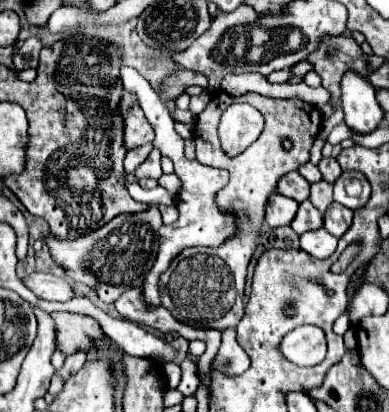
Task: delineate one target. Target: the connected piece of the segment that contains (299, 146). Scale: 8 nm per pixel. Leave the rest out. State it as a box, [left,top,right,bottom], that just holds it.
[159,90,321,328]

